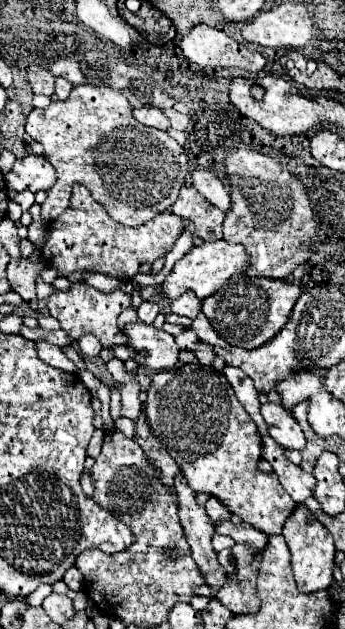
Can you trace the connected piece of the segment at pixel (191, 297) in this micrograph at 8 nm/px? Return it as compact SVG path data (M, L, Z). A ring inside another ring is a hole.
M186 291L186 293L180 295L176 301L172 301L170 307L172 307L172 313L194 319L194 317L200 313L200 299L198 299L194 293Z

